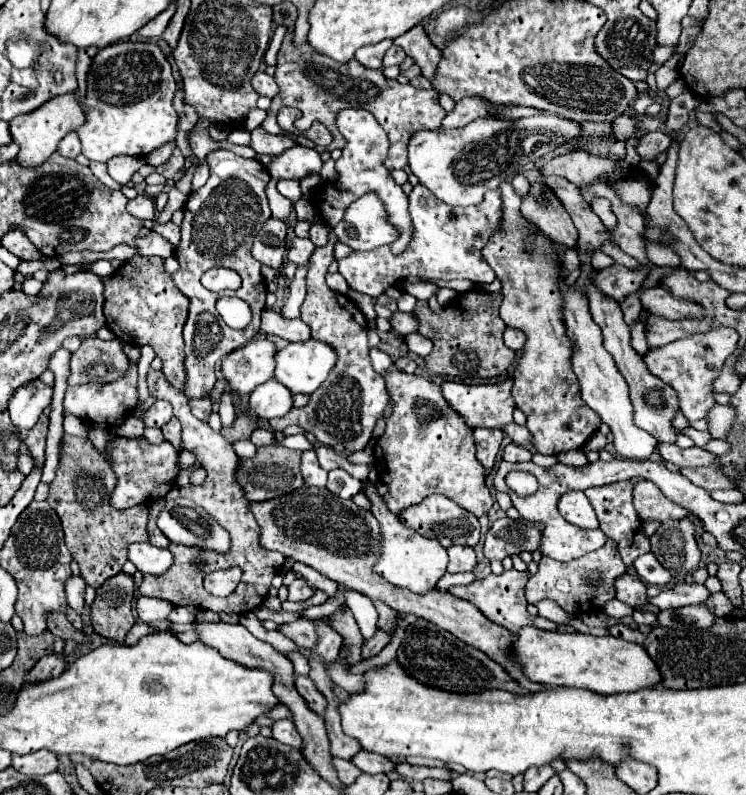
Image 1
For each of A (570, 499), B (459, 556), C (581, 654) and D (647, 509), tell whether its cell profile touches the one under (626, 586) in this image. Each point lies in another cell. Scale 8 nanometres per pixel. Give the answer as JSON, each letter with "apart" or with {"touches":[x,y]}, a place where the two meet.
{"A":"apart","B":"apart","C":"apart","D":"apart"}

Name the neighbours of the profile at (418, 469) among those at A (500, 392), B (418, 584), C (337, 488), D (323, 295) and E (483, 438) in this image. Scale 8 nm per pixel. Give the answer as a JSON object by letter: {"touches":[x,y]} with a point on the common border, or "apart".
{"A":{"touches":[455,409]},"B":{"touches":[388,508]},"C":"apart","D":{"touches":[386,387]},"E":{"touches":[475,453]}}

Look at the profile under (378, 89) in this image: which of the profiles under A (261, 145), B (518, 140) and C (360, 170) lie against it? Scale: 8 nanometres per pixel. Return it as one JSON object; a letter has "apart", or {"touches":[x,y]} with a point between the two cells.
{"A":{"touches":[271,133]},"B":{"touches":[414,134]},"C":{"touches":[377,124]}}

